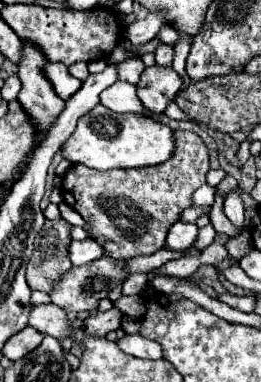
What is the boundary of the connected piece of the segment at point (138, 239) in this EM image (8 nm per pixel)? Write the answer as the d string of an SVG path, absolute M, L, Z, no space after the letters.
M174 131L176 147L166 163L142 169L110 169L94 171L72 165L62 177L64 201L86 221L84 231L102 245L104 255L112 259L132 259L152 255L166 245L170 227L180 213L192 205L192 193L206 183L208 147L192 131Z

